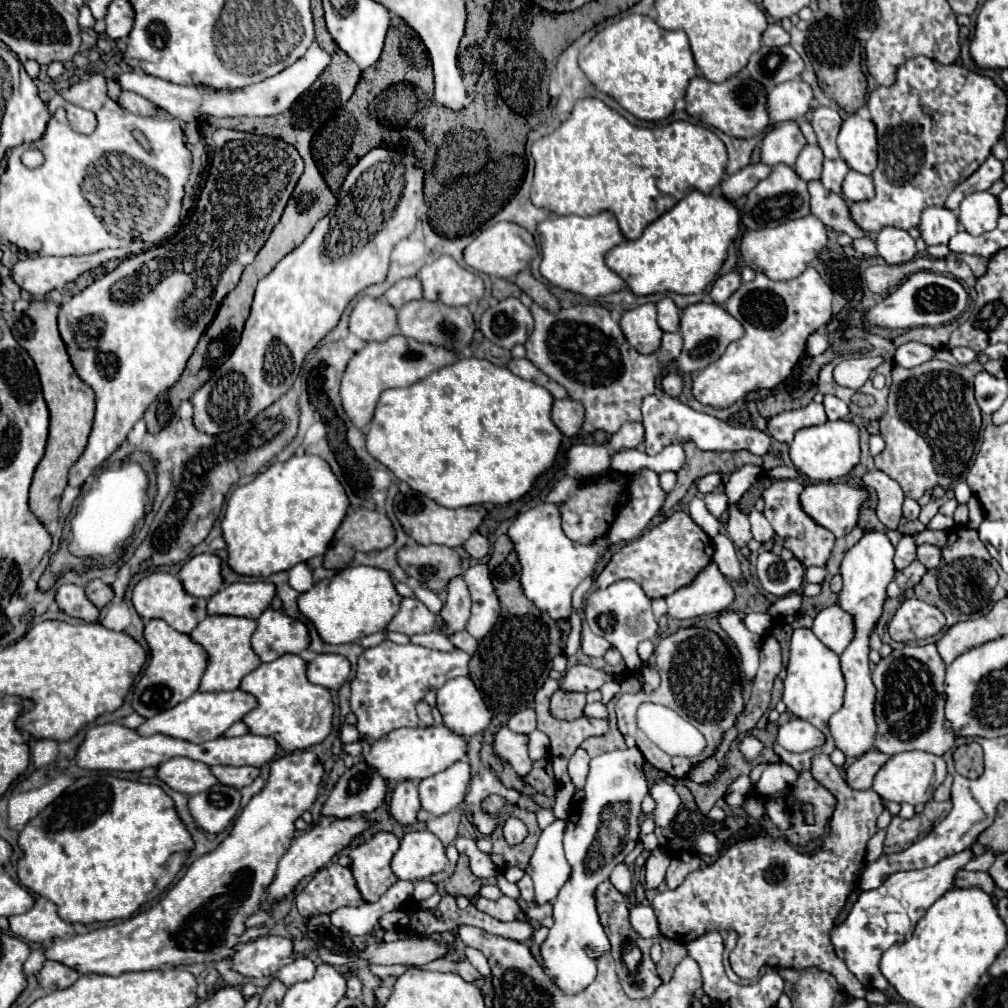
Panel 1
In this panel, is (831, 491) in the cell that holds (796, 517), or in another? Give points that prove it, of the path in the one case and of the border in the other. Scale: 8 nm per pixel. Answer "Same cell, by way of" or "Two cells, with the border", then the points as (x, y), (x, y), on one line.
Two cells, with the border (805, 484), (804, 491), (799, 497), (802, 510), (816, 524), (823, 526), (826, 530), (830, 530), (836, 537)

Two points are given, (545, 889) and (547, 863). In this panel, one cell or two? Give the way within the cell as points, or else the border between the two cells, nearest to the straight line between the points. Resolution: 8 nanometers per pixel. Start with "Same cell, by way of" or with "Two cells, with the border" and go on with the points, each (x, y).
Same cell, by way of (546, 876)

